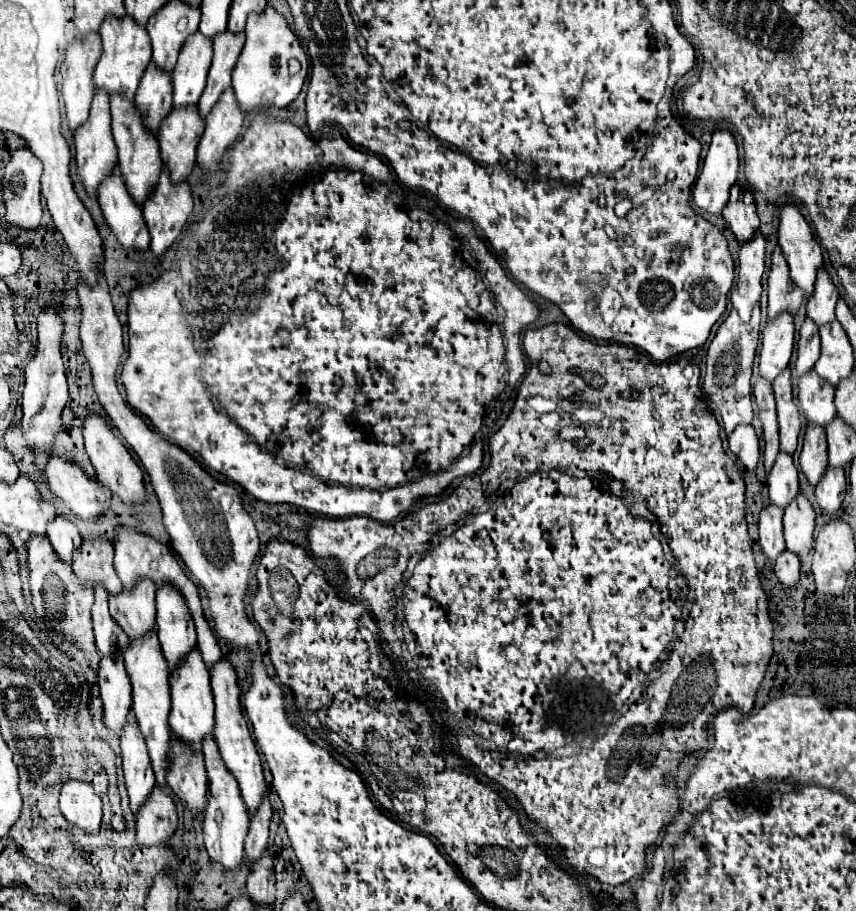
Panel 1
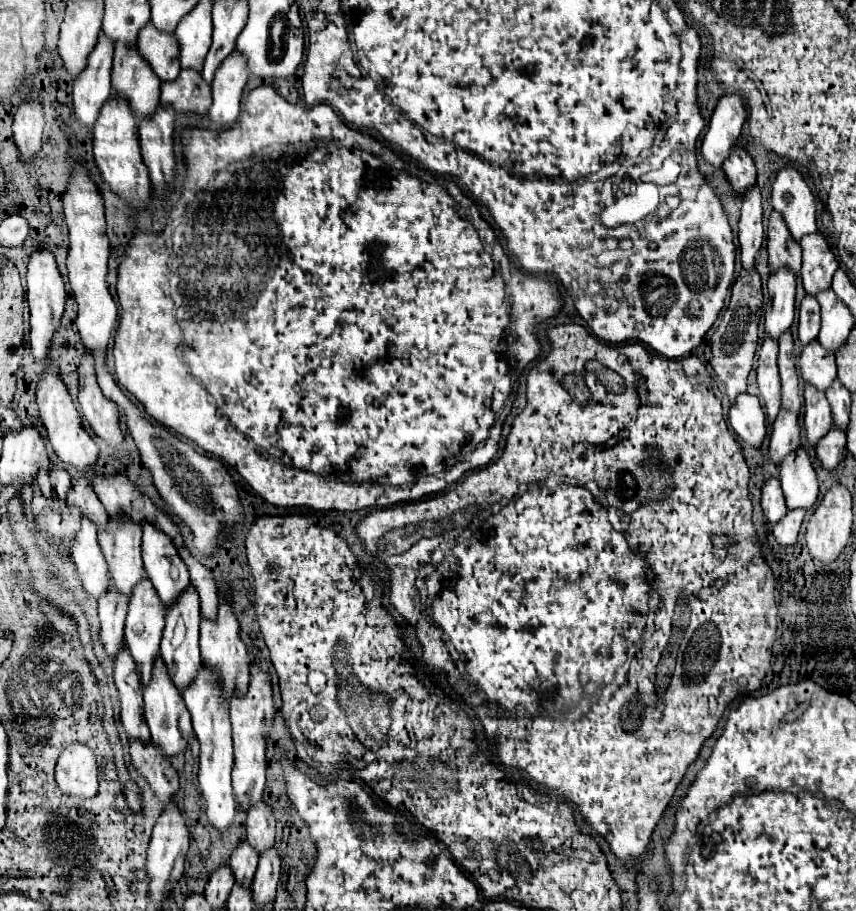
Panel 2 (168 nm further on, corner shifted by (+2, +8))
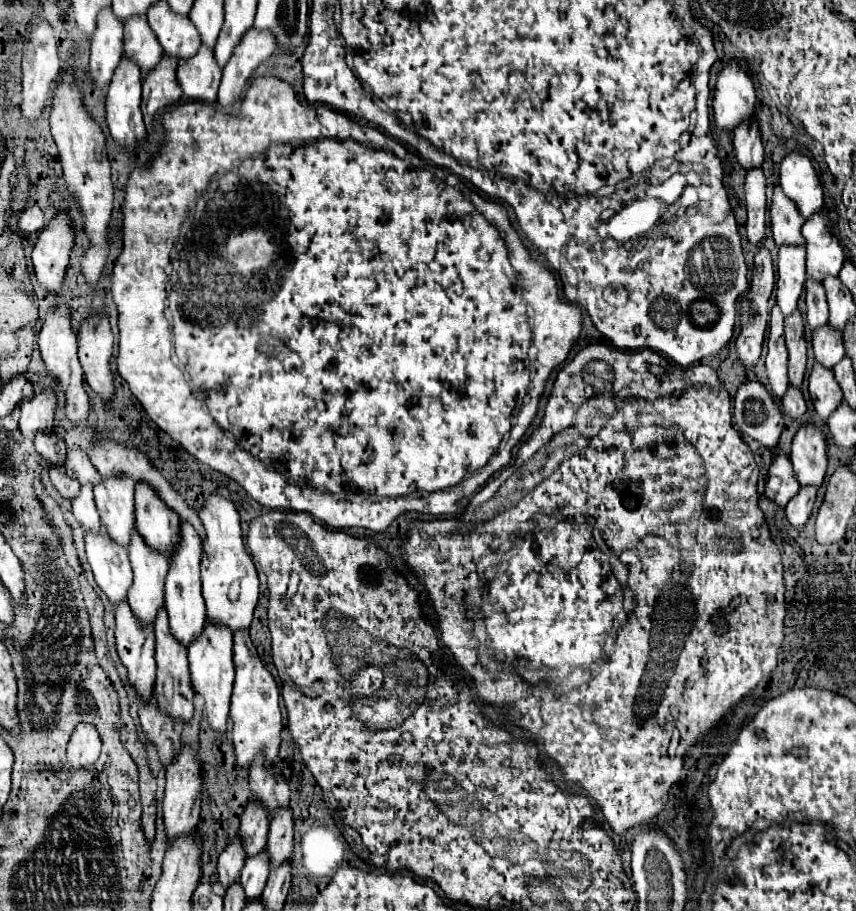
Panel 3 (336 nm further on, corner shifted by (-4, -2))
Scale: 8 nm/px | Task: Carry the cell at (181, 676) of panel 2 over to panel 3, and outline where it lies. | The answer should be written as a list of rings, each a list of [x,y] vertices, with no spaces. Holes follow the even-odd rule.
[[[181,520],[181,542],[179,548],[175,548],[175,556],[169,562],[169,572],[165,578],[165,608],[169,614],[169,624],[173,636],[189,646],[193,642],[205,624],[205,606],[203,606],[203,596],[201,596],[201,574],[199,574],[199,562],[201,562],[201,536],[199,532],[189,524]]]

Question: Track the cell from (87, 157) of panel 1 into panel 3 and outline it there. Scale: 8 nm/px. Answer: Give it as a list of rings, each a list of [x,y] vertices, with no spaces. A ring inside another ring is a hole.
[[[111,6],[99,12],[97,28],[91,38],[89,72],[99,88],[107,88],[123,56],[123,22],[111,14]]]

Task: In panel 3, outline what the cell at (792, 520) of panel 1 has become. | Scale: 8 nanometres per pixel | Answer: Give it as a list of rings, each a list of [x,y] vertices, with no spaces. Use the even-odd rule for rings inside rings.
[[[815,422],[799,426],[789,456],[801,486],[821,486],[827,470],[827,436]]]

